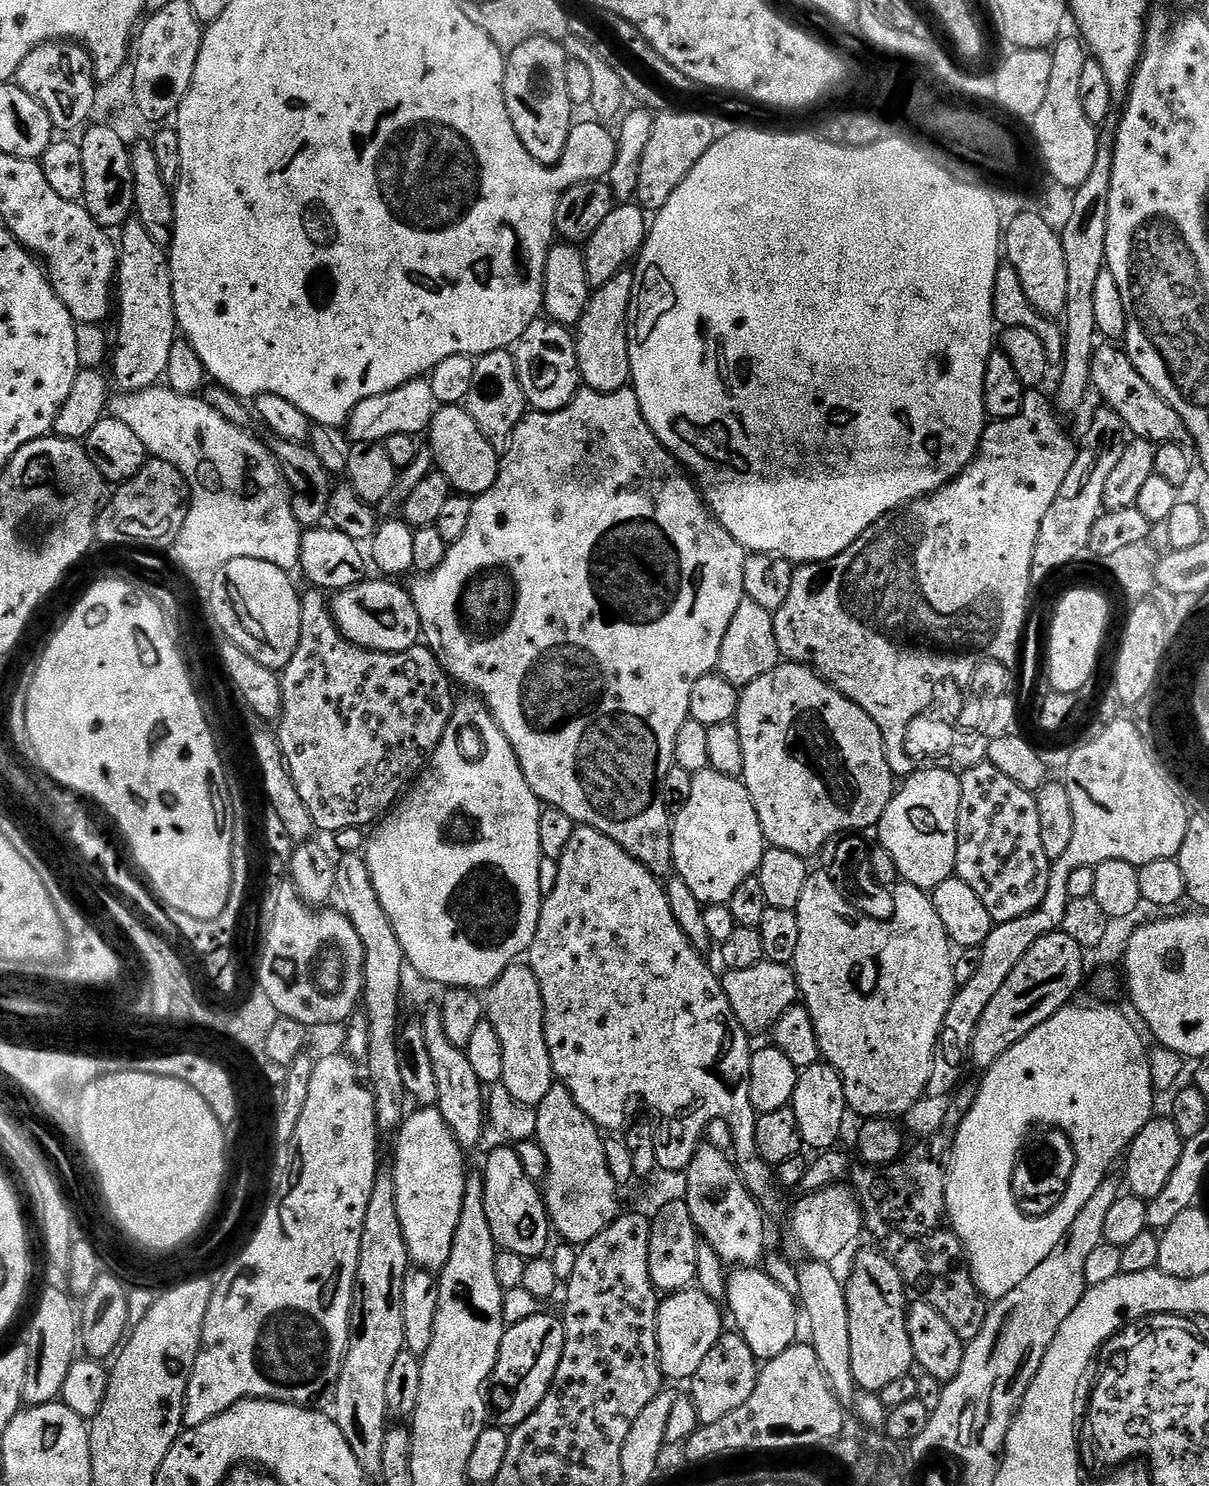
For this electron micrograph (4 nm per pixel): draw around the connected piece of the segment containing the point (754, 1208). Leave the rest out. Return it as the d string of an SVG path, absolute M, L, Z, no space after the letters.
M707 1142L696 1149L684 1180L682 1199L688 1204L690 1218L701 1240L710 1242L718 1258L729 1269L754 1268L765 1259L764 1216L765 1209L752 1197L744 1184L737 1161L731 1155Z

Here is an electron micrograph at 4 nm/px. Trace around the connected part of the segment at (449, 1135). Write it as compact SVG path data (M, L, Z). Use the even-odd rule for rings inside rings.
M417 1107L416 1112L409 1111L405 1115L404 1122L400 1126L398 1137L396 1139L396 1165L390 1168L394 1182L396 1183L396 1193L398 1194L398 1222L402 1222L402 1234L406 1238L408 1247L408 1259L417 1268L424 1268L427 1272L436 1274L441 1268L450 1262L450 1250L454 1242L454 1230L458 1230L458 1218L462 1218L462 1202L464 1201L464 1187L466 1186L466 1167L464 1168L465 1149L460 1147L450 1126L447 1125L439 1109L435 1107Z

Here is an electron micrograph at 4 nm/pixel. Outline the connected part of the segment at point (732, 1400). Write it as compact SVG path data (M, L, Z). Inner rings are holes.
M735 1330L725 1331L723 1336L714 1342L714 1350L706 1354L702 1366L692 1375L690 1381L690 1399L698 1410L698 1418L701 1424L718 1422L721 1418L726 1418L733 1410L738 1410L738 1406L750 1399L750 1394L754 1394L754 1386L760 1377L761 1365L758 1363L754 1350L746 1346L746 1342Z

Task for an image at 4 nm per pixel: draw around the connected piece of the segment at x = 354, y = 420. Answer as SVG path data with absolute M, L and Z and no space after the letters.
M426 378L411 380L394 390L386 390L386 394L374 394L374 398L358 402L348 419L346 433L352 444L383 444L386 438L394 438L394 434L419 437L432 425L437 407L430 382Z

